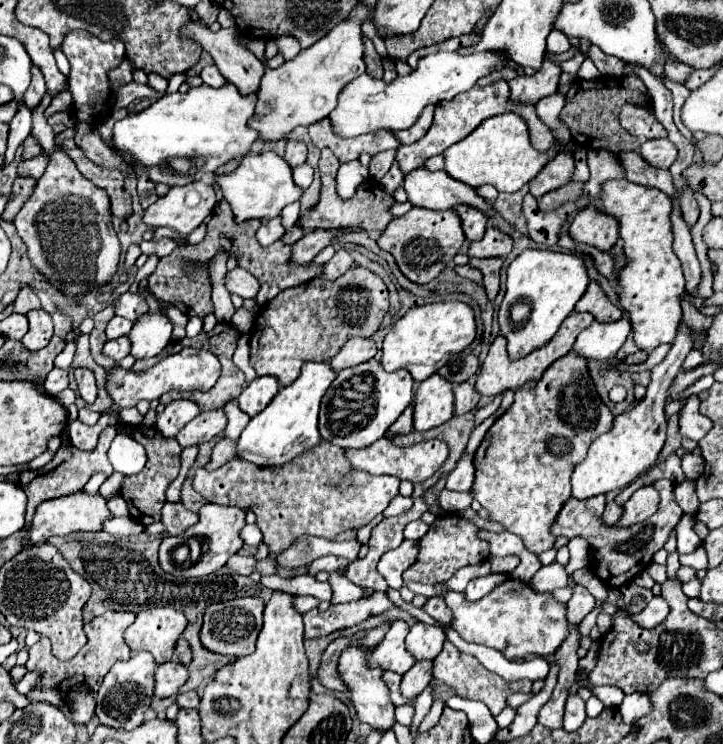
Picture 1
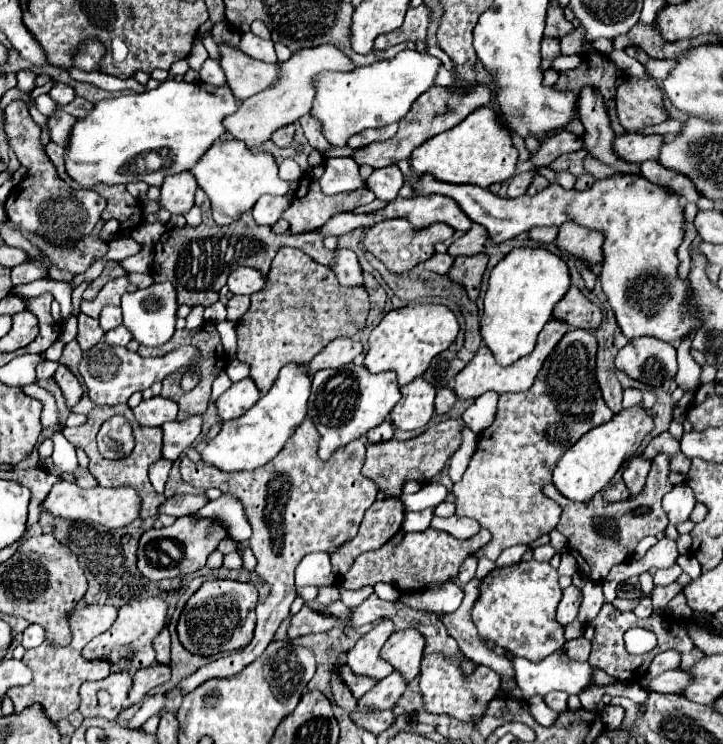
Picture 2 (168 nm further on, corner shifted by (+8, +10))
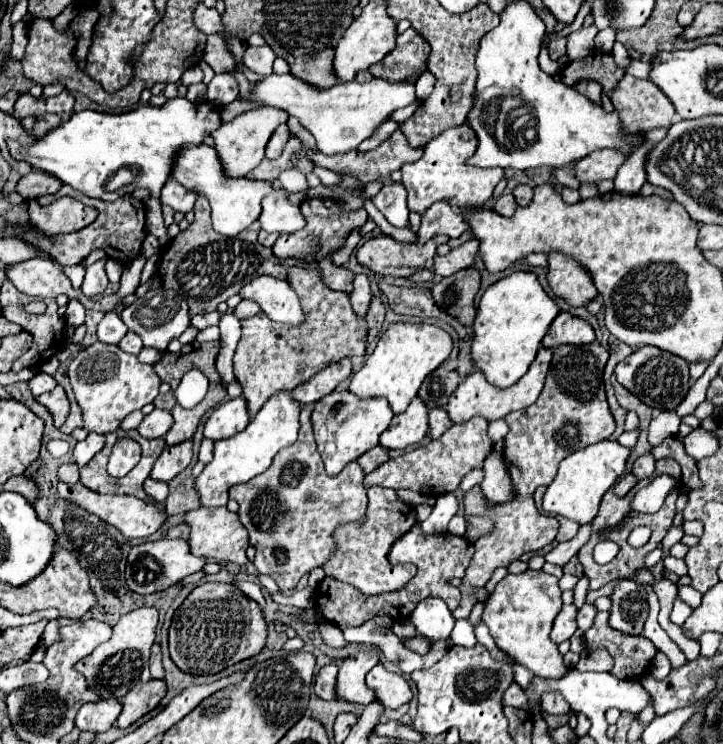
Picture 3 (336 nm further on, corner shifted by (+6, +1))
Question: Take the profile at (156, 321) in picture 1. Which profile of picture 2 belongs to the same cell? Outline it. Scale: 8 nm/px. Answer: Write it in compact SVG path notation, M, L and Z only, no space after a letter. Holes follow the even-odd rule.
M171 282L151 284L145 290L123 294L121 310L123 310L123 326L133 334L133 340L137 340L141 346L161 346L175 332L177 300L175 300L175 288Z

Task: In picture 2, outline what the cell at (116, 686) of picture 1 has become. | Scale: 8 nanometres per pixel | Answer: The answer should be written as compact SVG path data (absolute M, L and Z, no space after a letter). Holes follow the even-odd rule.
M129 670L111 672L107 678L97 682L85 682L79 690L81 706L79 712L91 718L117 720L123 710L123 702L131 690L133 674Z

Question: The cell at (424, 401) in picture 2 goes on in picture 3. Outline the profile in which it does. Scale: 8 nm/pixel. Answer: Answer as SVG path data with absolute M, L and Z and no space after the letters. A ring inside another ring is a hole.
M415 397L403 415L395 415L387 431L381 433L379 445L385 449L405 449L419 443L429 431L427 407Z

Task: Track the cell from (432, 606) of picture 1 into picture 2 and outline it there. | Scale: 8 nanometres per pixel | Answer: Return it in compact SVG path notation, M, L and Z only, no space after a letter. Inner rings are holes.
M473 578L469 582L469 592L463 598L461 608L457 608L453 614L439 614L439 618L445 624L447 632L457 640L463 654L467 658L471 658L473 662L495 670L501 676L501 688L511 690L515 686L511 662L505 656L497 656L495 652L491 652L487 648L487 644L477 636L477 630L475 630L473 622L469 620L469 610L473 606L473 602L477 600L477 596L479 596L479 580Z

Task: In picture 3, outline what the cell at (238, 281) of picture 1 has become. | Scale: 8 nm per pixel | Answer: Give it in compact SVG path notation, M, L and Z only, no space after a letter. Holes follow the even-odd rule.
M255 277L241 289L239 295L243 299L257 301L273 321L297 327L305 319L305 311L301 309L299 297L287 281L275 277Z

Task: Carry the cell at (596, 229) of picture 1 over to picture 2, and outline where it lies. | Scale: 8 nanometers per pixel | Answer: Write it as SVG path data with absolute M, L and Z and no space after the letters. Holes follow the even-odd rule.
M565 222L559 226L557 246L591 266L603 260L603 234L599 230L585 230L583 226L577 226L577 222Z

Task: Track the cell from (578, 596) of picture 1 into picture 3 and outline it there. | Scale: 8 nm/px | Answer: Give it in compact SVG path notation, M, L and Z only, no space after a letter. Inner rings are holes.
M563 605L561 613L557 615L557 619L555 619L555 623L553 623L551 635L549 635L553 643L557 643L557 645L559 645L559 643L567 641L567 639L575 633L575 629L577 629L575 615L577 615L575 605Z

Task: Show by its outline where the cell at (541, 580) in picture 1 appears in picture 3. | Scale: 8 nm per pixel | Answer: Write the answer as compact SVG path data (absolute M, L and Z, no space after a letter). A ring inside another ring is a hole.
M591 523L579 527L577 535L575 535L571 541L559 543L555 549L551 549L551 551L545 555L545 561L563 567L563 565L565 565L565 563L567 563L567 561L569 561L569 559L571 559L571 557L573 557L585 543L587 543L589 535L591 535Z

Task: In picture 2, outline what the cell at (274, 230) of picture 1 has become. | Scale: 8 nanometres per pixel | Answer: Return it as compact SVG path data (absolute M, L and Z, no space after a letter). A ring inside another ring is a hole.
M263 196L253 206L253 218L261 226L263 224L273 226L281 218L281 214L287 206L289 206L289 200L285 196Z

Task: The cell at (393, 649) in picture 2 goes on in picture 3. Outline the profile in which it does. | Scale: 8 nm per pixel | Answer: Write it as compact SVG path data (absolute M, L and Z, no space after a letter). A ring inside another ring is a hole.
M375 665L367 673L367 687L375 691L375 701L383 709L397 709L411 701L411 687L399 673L389 673L383 665Z

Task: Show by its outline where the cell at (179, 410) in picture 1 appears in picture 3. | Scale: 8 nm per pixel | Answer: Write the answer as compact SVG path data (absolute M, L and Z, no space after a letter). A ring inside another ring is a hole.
M155 409L153 413L145 415L137 431L141 433L141 437L163 437L171 429L171 425L173 425L173 415L169 411Z

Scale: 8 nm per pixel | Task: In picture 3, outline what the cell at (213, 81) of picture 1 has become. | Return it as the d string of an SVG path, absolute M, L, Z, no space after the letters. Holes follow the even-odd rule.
M221 73L211 79L207 85L207 101L213 105L229 105L239 97L239 85L231 73Z

